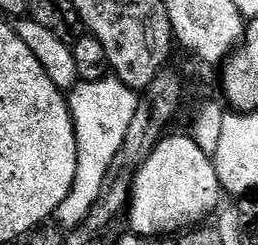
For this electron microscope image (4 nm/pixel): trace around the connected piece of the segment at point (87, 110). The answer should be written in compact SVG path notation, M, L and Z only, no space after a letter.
M114 77L99 79L96 83L80 81L69 92L71 116L77 133L77 177L73 177L69 197L61 201L53 216L54 222L60 223L60 228L70 229L81 225L89 209L93 209L93 201L97 201L97 193L101 193L101 181L105 181L105 173L109 173L109 165L113 165L113 157L117 157L121 141L125 141L125 133L129 133L129 125L133 125L133 113L137 113L139 100L136 92L130 91Z

